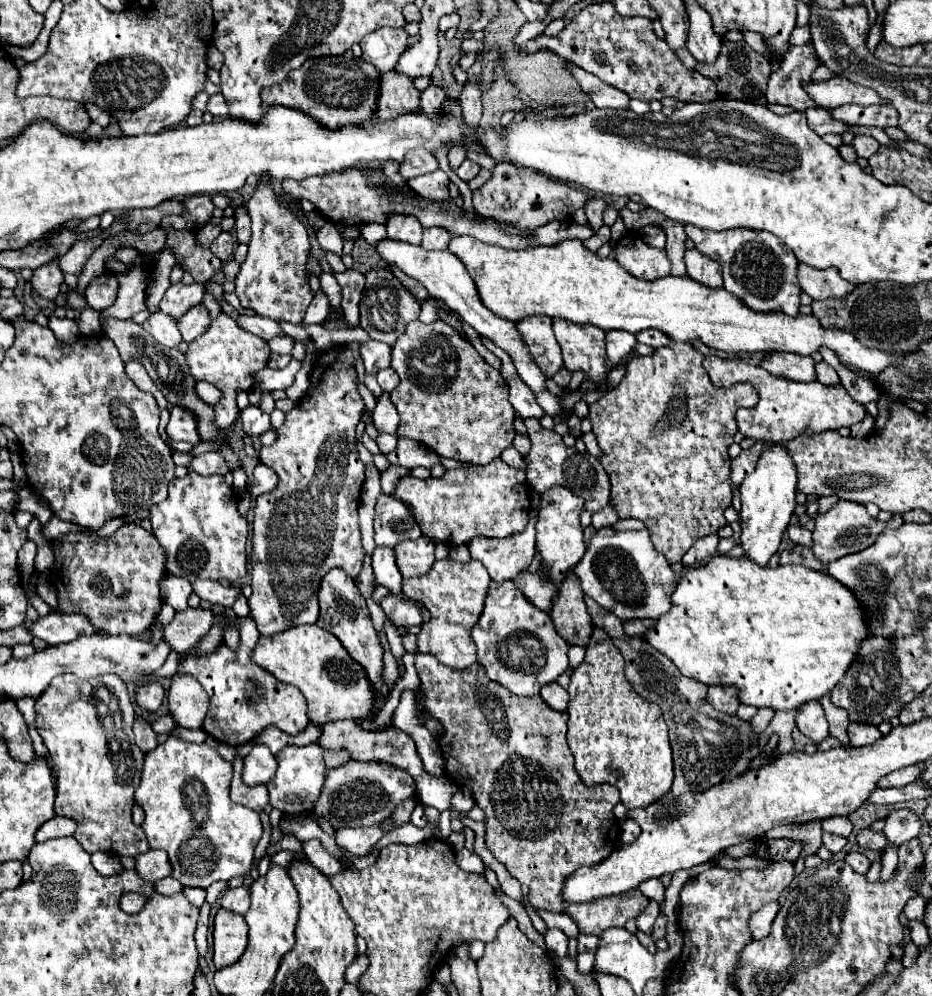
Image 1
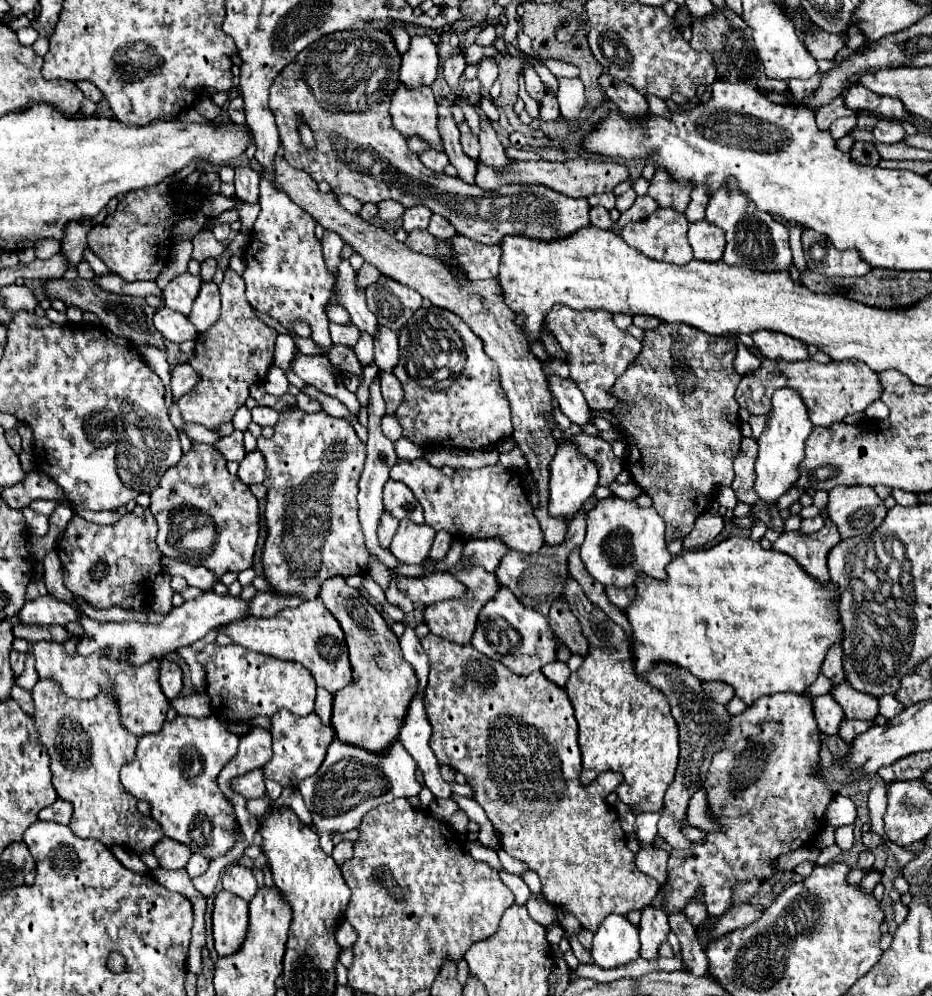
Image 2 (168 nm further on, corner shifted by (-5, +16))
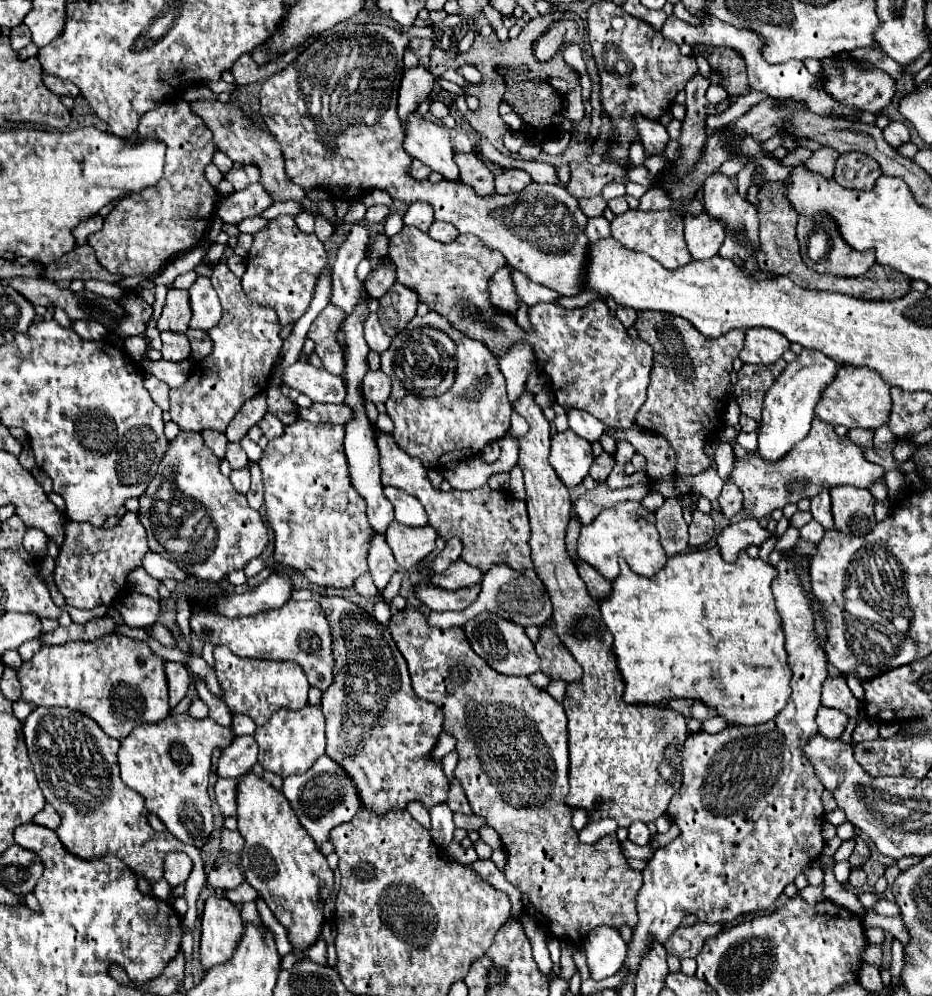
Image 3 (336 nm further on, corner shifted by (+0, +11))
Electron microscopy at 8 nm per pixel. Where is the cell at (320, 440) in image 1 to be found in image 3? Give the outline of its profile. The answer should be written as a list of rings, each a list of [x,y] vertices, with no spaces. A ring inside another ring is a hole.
[[[298,419],[292,425],[284,427],[284,435],[268,441],[268,447],[262,453],[262,459],[258,461],[262,477],[264,477],[264,501],[266,501],[266,519],[268,525],[272,527],[276,539],[274,539],[274,561],[286,569],[292,569],[296,573],[302,573],[308,581],[314,585],[328,585],[328,587],[352,587],[354,581],[366,573],[366,541],[370,541],[370,535],[374,533],[366,521],[366,503],[362,501],[360,493],[352,485],[352,477],[346,465],[346,453],[344,453],[344,427],[342,425],[332,425],[332,423],[308,423]]]

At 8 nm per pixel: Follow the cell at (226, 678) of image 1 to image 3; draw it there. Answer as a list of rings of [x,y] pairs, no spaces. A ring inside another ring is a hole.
[[[214,647],[214,671],[222,687],[222,701],[230,713],[250,715],[256,725],[264,725],[278,709],[300,711],[308,705],[310,683],[306,673],[294,661],[262,661],[262,659],[240,659],[224,647]]]

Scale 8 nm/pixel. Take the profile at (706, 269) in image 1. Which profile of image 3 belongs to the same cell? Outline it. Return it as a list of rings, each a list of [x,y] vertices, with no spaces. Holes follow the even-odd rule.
[[[706,213],[698,217],[684,217],[684,237],[688,251],[694,259],[712,259],[724,241],[724,229],[720,221],[710,221]]]

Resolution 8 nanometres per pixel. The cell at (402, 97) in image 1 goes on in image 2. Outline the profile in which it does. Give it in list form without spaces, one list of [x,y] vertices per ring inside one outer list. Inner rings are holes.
[[[399,84],[391,102],[391,118],[393,126],[405,138],[417,136],[433,150],[443,152],[443,142],[437,130],[437,116],[437,102],[431,88],[421,86],[417,90],[407,90],[403,84]]]

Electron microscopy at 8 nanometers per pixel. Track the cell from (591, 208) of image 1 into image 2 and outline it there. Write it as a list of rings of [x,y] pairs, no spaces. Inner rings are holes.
[[[593,206],[591,208],[589,222],[591,222],[591,226],[597,226],[601,230],[611,230],[613,228],[613,222],[609,218],[609,212],[603,206]]]

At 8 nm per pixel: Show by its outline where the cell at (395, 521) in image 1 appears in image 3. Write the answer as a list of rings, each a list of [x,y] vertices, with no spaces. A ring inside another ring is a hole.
[[[384,487],[384,495],[394,505],[394,513],[396,513],[398,523],[408,525],[408,527],[428,525],[426,511],[416,497],[412,497],[410,493],[406,493],[398,487]]]

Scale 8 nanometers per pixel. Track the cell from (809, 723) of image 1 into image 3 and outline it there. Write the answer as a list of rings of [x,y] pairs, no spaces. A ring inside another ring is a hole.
[[[822,705],[818,709],[816,723],[818,723],[820,735],[824,735],[826,739],[838,739],[840,733],[844,731],[844,727],[848,725],[848,717],[838,709],[830,709],[830,707]]]

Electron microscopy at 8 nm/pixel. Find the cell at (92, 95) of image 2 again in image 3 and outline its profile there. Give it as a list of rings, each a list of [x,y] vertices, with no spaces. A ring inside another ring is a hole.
[[[42,73],[42,75],[44,75],[46,87],[48,87],[52,93],[56,93],[56,95],[66,95],[66,97],[78,97],[78,95],[80,95],[80,89],[78,89],[74,83],[58,81],[56,77],[46,77],[46,73]]]

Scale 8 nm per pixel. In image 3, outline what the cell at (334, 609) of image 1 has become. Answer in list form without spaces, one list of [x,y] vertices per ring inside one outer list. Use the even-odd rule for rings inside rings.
[[[322,597],[320,605],[332,627],[332,653],[334,653],[334,683],[322,693],[322,713],[326,717],[326,755],[338,761],[362,793],[366,809],[376,811],[378,815],[390,809],[406,809],[406,803],[412,799],[422,801],[428,809],[438,801],[446,801],[448,781],[442,773],[442,767],[426,759],[436,745],[438,729],[442,729],[442,713],[436,705],[422,701],[412,685],[406,667],[406,659],[398,651],[390,631],[380,627],[364,609],[346,601],[344,597]]]

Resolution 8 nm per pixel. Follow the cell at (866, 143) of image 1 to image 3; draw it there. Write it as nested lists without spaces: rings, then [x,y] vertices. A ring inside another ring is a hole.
[[[892,121],[884,131],[882,131],[886,143],[890,143],[892,147],[900,147],[902,143],[910,141],[910,133],[908,133],[908,127],[904,123],[898,123],[898,121]]]

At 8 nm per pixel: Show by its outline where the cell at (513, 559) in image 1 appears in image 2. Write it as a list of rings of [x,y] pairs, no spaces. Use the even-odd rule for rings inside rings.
[[[471,540],[465,542],[463,554],[461,554],[461,566],[463,568],[475,568],[483,566],[487,572],[495,572],[499,560],[509,548],[501,544],[501,540]]]

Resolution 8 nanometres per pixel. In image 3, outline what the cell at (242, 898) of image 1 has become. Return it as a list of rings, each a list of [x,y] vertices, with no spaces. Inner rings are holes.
[[[232,863],[216,865],[208,873],[208,885],[214,887],[214,889],[236,889],[242,883],[244,883],[244,875]]]

